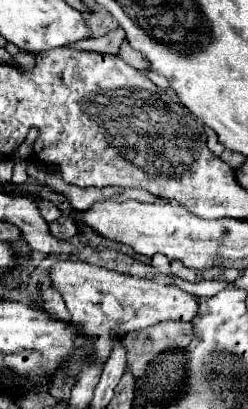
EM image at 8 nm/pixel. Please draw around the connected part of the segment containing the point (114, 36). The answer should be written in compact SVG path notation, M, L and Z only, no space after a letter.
M121 28L105 34L105 36L99 36L99 38L87 38L87 40L79 40L75 44L69 44L71 48L77 48L77 50L87 50L87 52L107 52L107 54L117 54L119 52L119 46L123 42L125 34Z

